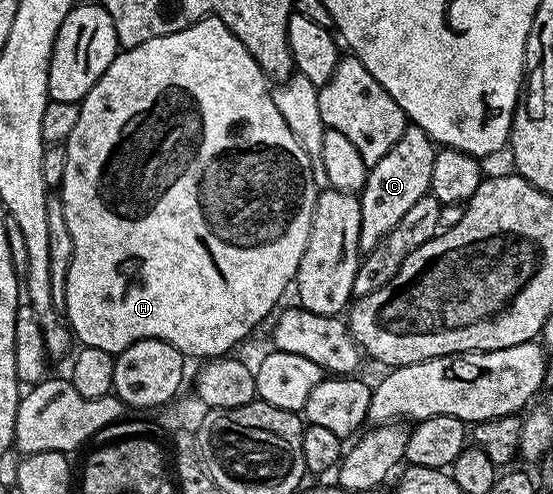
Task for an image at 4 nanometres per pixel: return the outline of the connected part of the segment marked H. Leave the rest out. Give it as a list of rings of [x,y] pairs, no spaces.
[[[206,16],[197,24],[174,34],[150,38],[138,46],[123,49],[79,105],[78,122],[74,122],[74,130],[64,148],[66,174],[58,189],[66,210],[66,226],[70,226],[70,238],[74,238],[74,258],[70,262],[62,305],[73,337],[85,348],[113,354],[125,352],[139,340],[161,340],[188,358],[220,358],[231,353],[228,351],[235,344],[242,343],[268,315],[271,317],[277,311],[276,303],[295,281],[310,238],[318,195],[314,174],[310,170],[310,158],[306,150],[298,146],[298,138],[290,134],[286,118],[278,114],[278,106],[274,106],[272,101],[272,88],[263,70],[258,62],[254,62],[250,50],[242,46],[242,42],[220,19]]]

